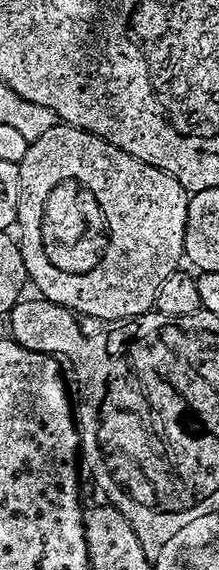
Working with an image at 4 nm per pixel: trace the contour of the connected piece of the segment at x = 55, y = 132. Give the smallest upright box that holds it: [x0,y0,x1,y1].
[18,124,189,323]

